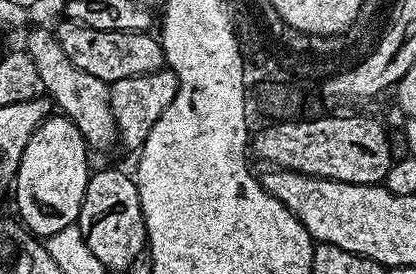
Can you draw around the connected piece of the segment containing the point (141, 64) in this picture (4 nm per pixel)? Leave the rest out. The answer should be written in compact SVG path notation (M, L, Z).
M61 20L61 23L55 26L55 33L59 40L59 48L67 52L67 60L71 60L75 68L83 68L83 72L91 72L91 76L99 76L99 80L110 84L127 76L150 74L165 66L165 53L160 41L149 32L140 34L96 30L90 26L83 26L80 22Z

